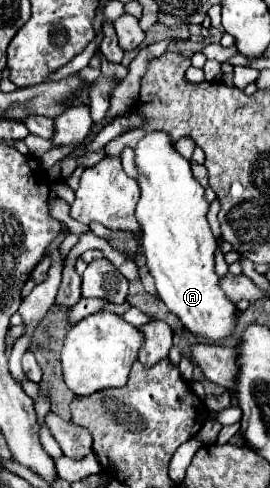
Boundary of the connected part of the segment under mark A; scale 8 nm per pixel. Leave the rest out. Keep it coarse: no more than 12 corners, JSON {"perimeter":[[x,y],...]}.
{"perimeter":[[163,131],[135,147],[143,255],[183,329],[229,337],[205,189]]}

